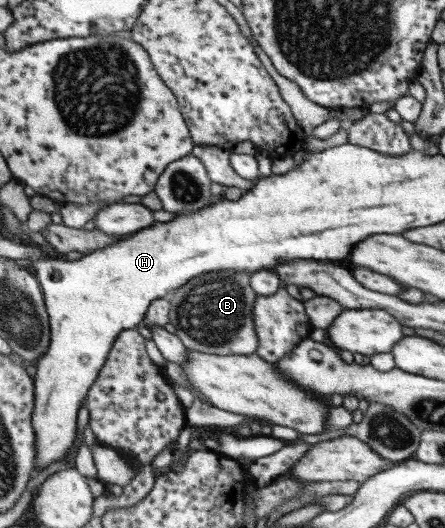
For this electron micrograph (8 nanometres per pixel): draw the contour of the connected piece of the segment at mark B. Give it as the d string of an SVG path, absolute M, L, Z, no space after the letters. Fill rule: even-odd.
M217 271L195 276L167 296L169 301L168 323L175 328L174 335L187 350L216 355L247 355L256 352L258 340L253 328L252 308L256 297L250 287L248 272Z

